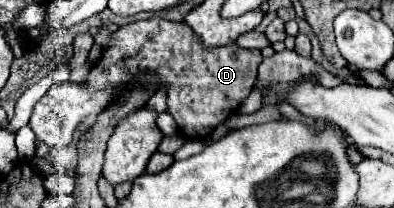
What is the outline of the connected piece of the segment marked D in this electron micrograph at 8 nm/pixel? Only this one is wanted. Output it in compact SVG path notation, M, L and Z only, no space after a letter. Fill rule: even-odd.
M159 17L135 21L129 25L119 27L109 35L109 45L105 47L101 59L95 63L95 67L89 71L87 83L81 87L77 83L59 83L49 87L49 91L37 101L29 125L33 127L37 139L45 141L51 147L67 147L73 143L75 129L79 129L81 121L87 115L99 115L105 109L109 109L115 101L123 99L131 87L135 85L137 79L143 77L155 77L157 81L157 91L165 89L167 93L167 113L173 115L179 133L185 135L187 139L203 139L207 137L217 125L225 123L231 113L239 109L243 99L253 91L255 81L257 81L257 67L261 63L261 51L259 49L243 49L235 43L229 47L205 47L201 45L199 35L193 35L195 31L187 23L175 23Z

